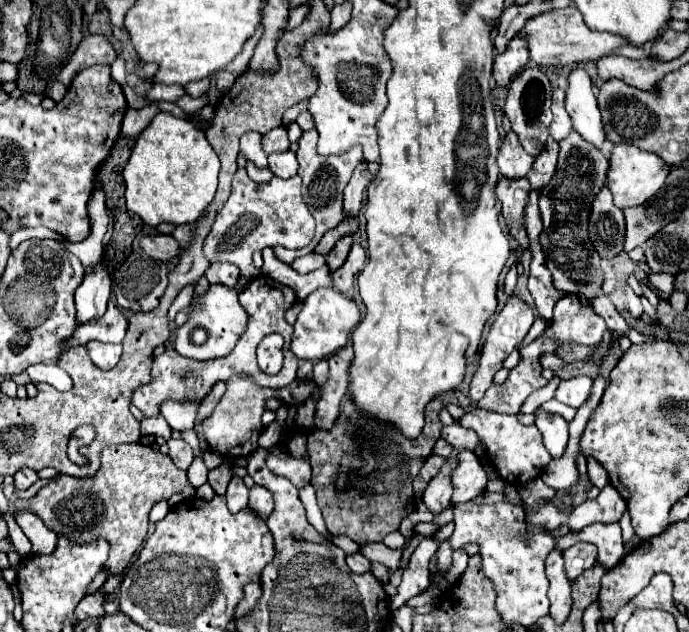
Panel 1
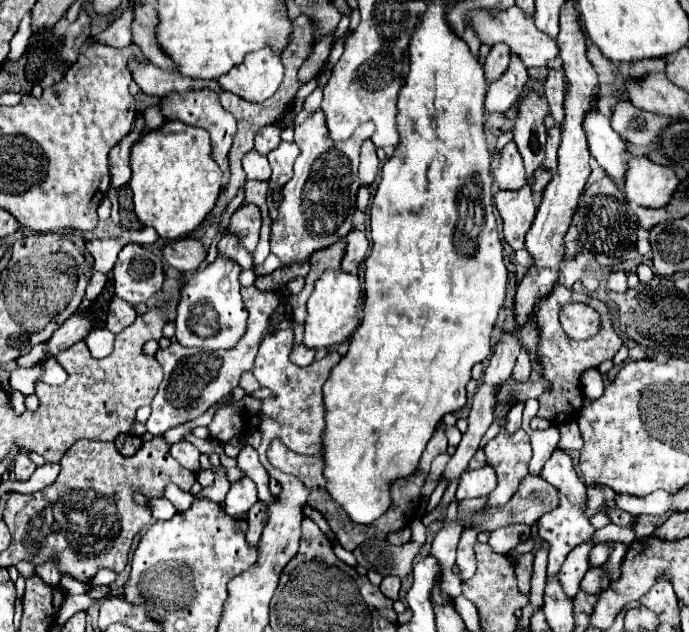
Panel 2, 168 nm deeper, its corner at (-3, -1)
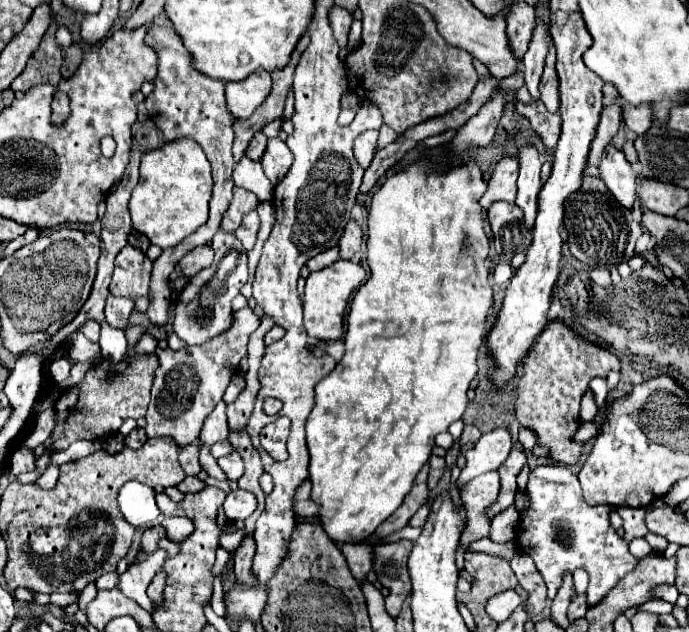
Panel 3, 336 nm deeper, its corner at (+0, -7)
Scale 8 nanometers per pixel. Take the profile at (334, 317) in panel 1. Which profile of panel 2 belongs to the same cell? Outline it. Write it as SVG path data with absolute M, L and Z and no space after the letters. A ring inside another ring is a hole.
M327 270L315 282L313 294L307 302L307 320L305 320L305 346L309 348L329 348L333 344L345 342L351 332L359 326L359 306L363 304L361 282L357 274L343 270Z

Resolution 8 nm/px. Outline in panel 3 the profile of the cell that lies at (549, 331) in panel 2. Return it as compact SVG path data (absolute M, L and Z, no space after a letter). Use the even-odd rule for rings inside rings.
M550 320L536 344L522 360L522 376L518 382L516 418L522 426L536 432L538 442L550 448L550 456L560 464L576 464L582 454L582 444L572 442L572 434L580 426L580 400L594 376L604 376L608 370L620 370L620 360L600 344L588 342L576 334L564 320Z

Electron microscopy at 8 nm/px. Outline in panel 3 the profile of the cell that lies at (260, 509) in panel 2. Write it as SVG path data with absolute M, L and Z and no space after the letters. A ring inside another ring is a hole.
M248 534L248 536L244 536L242 544L238 546L238 550L234 554L234 574L236 574L236 580L242 584L252 584L250 566L252 566L254 550L256 550L254 534Z

